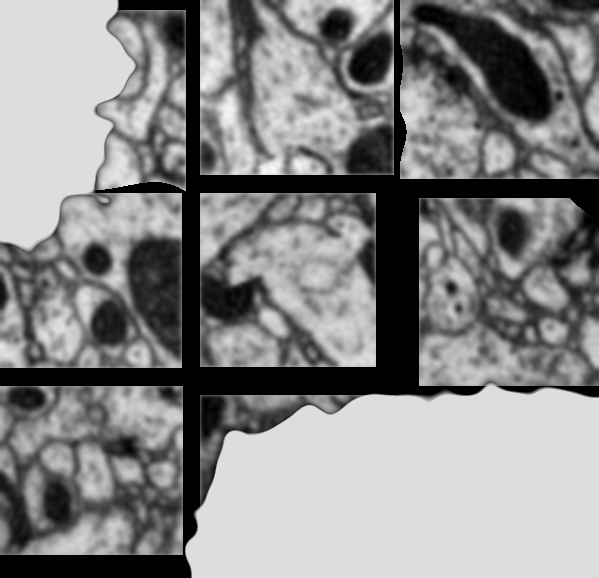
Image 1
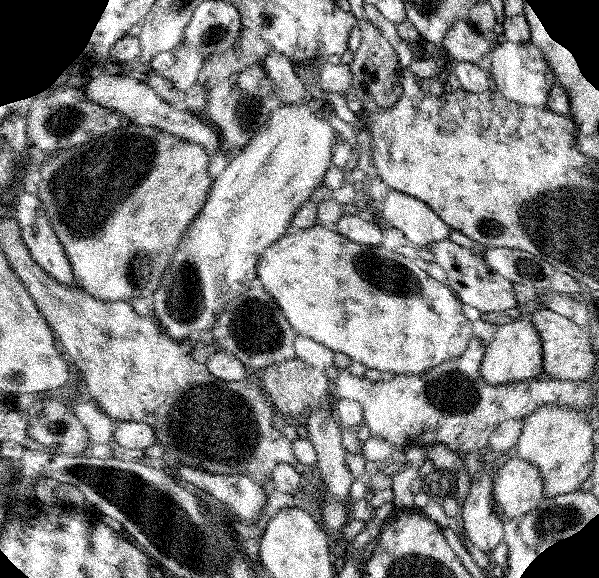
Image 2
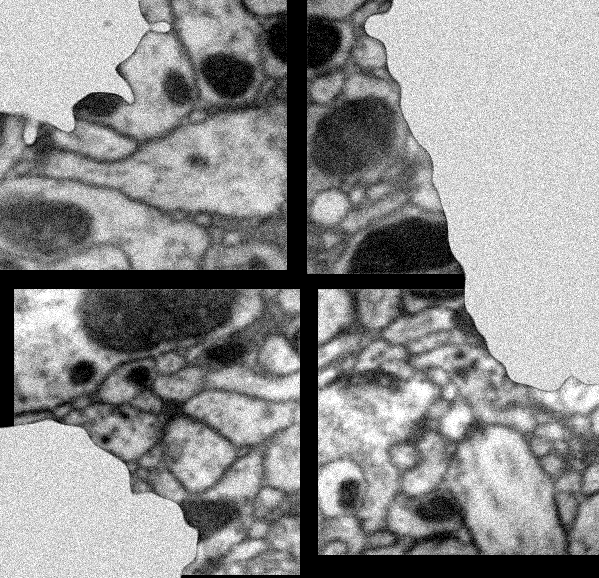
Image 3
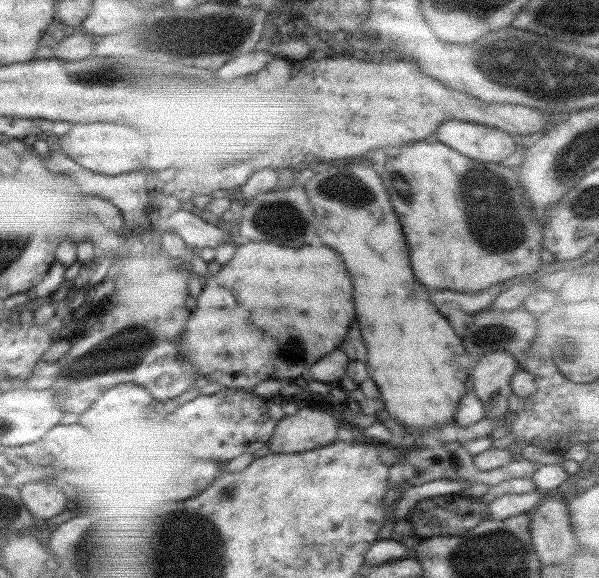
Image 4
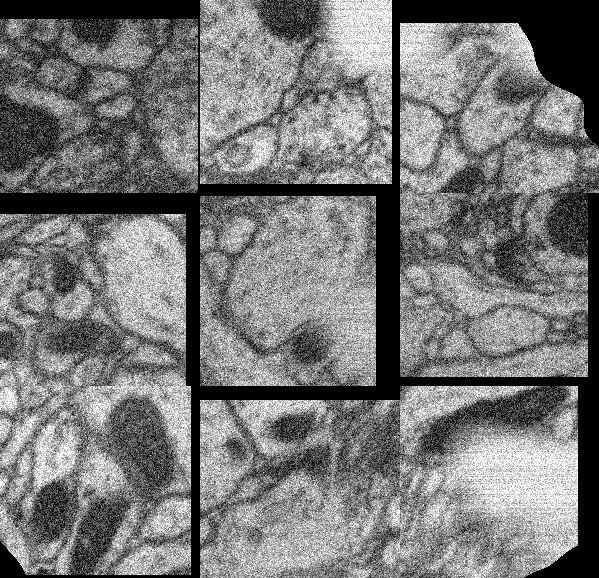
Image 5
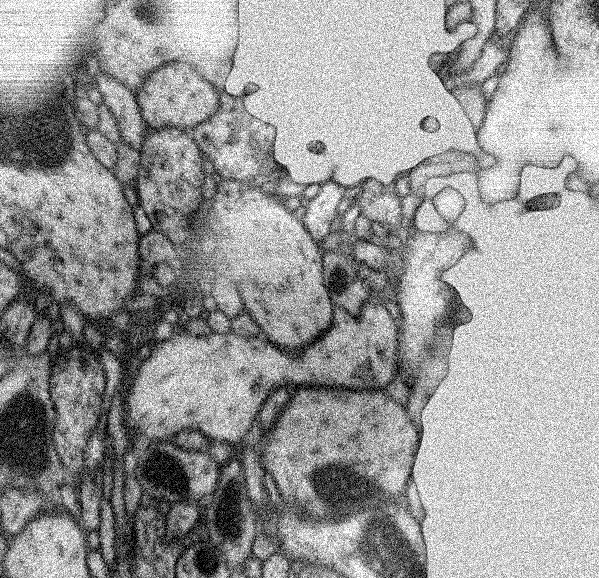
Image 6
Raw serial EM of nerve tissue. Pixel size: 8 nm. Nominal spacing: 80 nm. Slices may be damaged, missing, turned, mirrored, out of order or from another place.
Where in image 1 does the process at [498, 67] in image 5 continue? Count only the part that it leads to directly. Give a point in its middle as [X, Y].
[114, 161]

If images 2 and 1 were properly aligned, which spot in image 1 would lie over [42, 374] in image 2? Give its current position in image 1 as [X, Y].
[205, 73]

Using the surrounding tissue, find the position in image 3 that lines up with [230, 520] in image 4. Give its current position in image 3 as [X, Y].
[82, 344]

